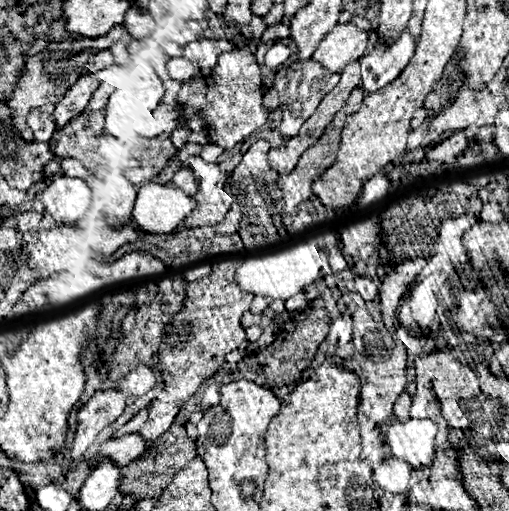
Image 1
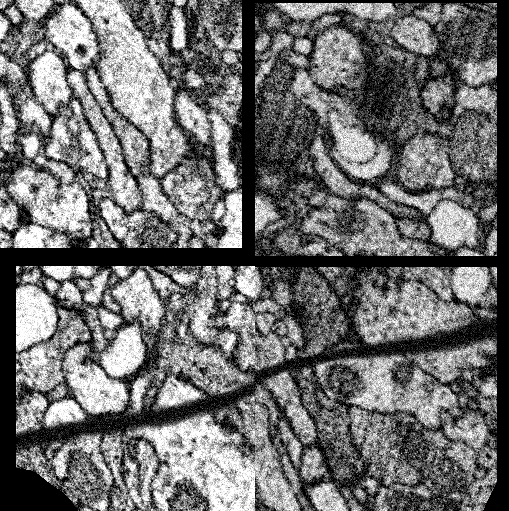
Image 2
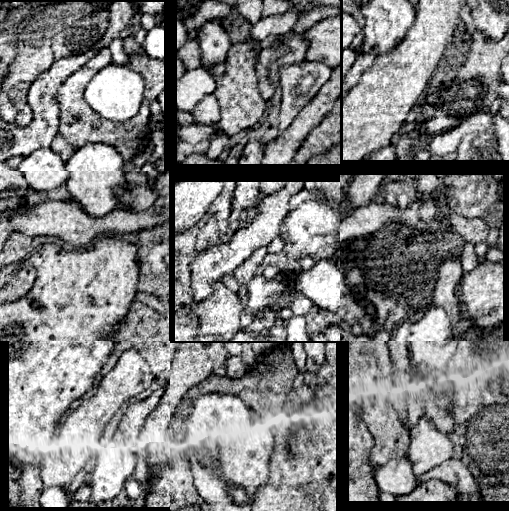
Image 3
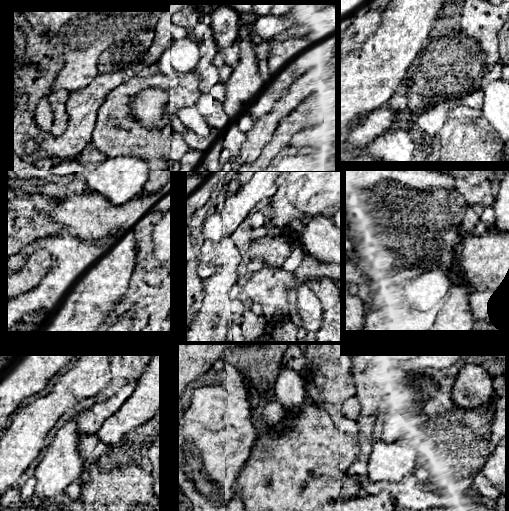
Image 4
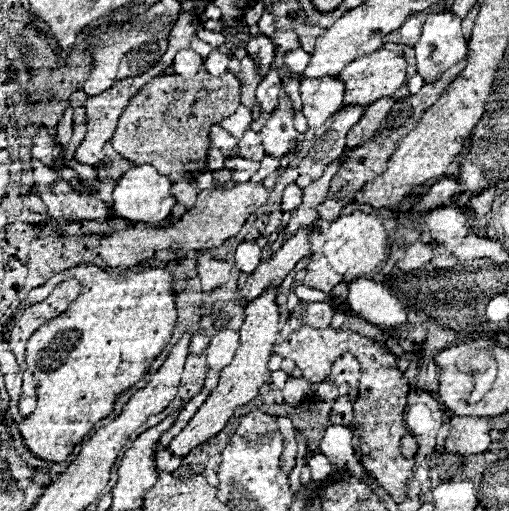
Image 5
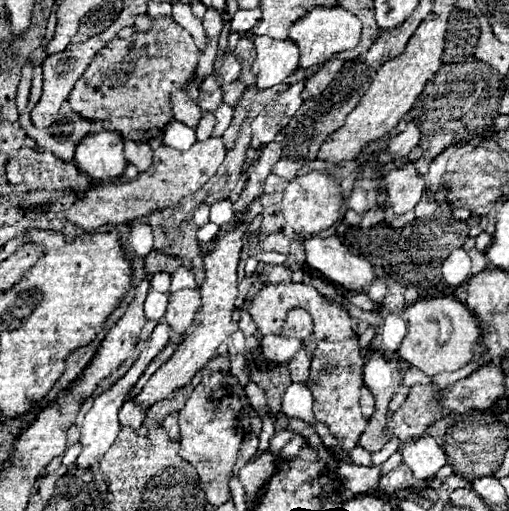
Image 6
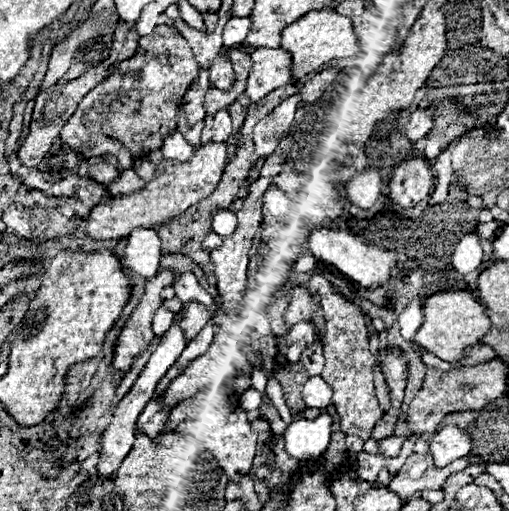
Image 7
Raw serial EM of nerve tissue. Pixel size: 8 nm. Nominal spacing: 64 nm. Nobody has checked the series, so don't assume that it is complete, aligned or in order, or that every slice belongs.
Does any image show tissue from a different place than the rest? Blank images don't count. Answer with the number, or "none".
none

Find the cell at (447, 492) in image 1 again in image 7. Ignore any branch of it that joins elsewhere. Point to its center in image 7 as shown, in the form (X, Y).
(378, 505)

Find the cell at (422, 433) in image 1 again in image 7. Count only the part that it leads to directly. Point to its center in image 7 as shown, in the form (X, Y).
(450, 445)

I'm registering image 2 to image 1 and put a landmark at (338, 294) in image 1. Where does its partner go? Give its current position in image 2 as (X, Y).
(291, 233)

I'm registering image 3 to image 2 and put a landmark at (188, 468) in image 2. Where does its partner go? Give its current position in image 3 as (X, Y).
(33, 329)

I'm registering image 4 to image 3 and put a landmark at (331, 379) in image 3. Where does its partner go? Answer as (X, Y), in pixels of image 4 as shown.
(324, 350)

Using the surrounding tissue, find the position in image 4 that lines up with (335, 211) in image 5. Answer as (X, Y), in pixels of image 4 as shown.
(276, 154)

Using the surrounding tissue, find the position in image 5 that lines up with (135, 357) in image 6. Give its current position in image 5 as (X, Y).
(175, 397)

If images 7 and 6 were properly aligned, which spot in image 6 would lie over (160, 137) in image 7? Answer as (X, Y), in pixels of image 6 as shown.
(158, 124)

